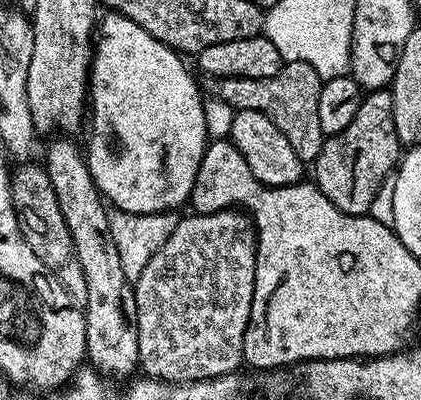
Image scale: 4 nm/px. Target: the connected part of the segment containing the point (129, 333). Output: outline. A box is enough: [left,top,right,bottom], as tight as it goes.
[43,138,141,380]

